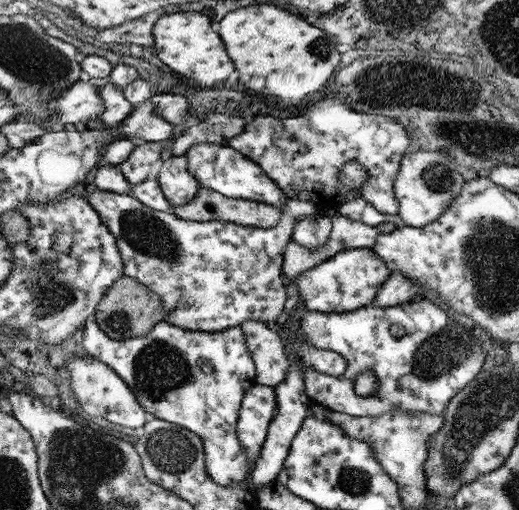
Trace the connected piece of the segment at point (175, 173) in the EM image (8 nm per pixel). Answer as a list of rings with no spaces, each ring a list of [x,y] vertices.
[[[183,155],[165,160],[156,180],[165,201],[171,208],[187,204],[195,197],[199,188],[197,179],[189,174]]]

